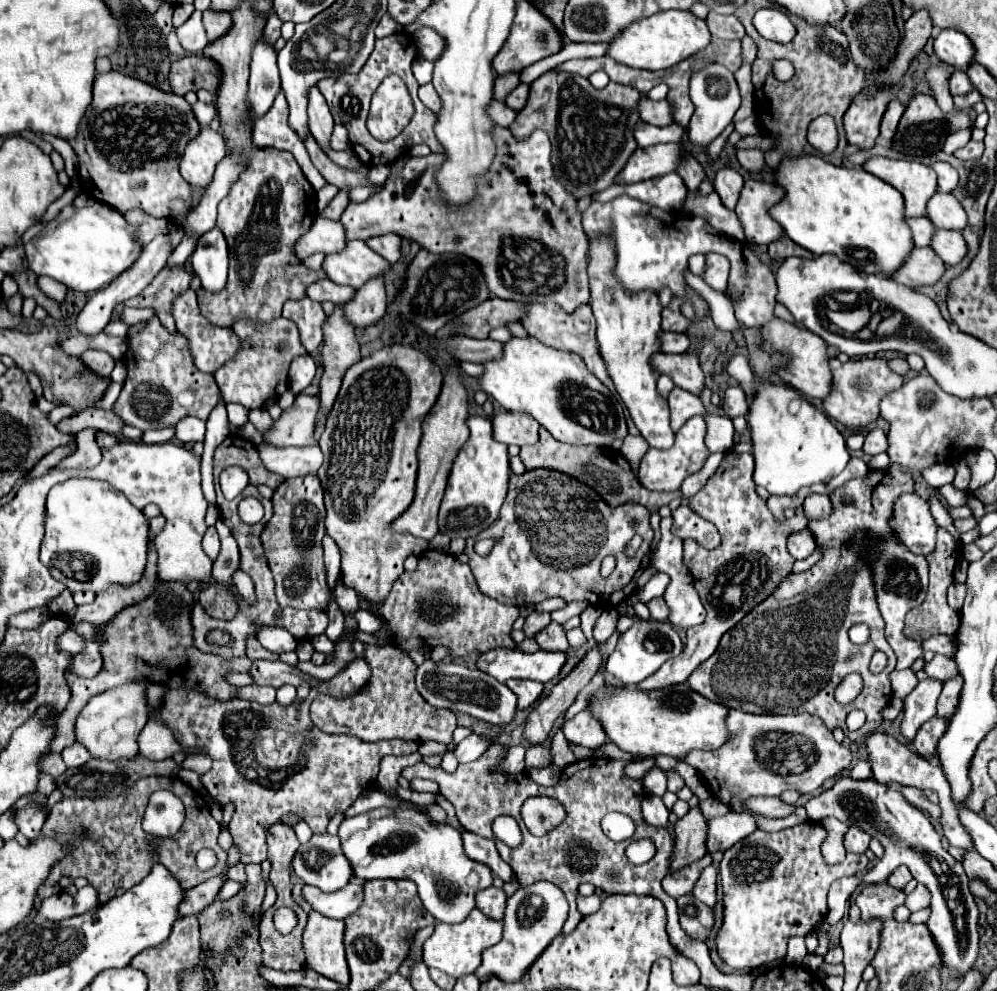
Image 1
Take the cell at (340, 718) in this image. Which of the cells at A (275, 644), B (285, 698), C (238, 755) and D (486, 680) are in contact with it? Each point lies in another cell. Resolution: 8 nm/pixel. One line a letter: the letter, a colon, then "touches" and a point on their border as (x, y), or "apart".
A: apart
B: apart
C: touches (345, 697)
D: touches (426, 700)

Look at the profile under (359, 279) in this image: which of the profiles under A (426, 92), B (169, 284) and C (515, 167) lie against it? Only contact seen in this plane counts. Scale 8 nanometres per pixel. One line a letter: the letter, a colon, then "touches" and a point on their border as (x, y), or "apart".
A: apart
B: apart
C: touches (358, 239)

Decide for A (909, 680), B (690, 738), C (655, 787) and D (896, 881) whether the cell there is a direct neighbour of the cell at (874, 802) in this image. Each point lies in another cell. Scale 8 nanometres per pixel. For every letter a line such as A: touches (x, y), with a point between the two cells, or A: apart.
A: apart
B: apart
C: apart
D: touches (900, 865)

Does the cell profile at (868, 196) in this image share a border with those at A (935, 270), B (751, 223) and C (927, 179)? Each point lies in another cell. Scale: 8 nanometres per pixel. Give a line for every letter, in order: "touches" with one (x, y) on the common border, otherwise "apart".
A: touches (904, 263)
B: touches (776, 204)
C: touches (888, 184)

